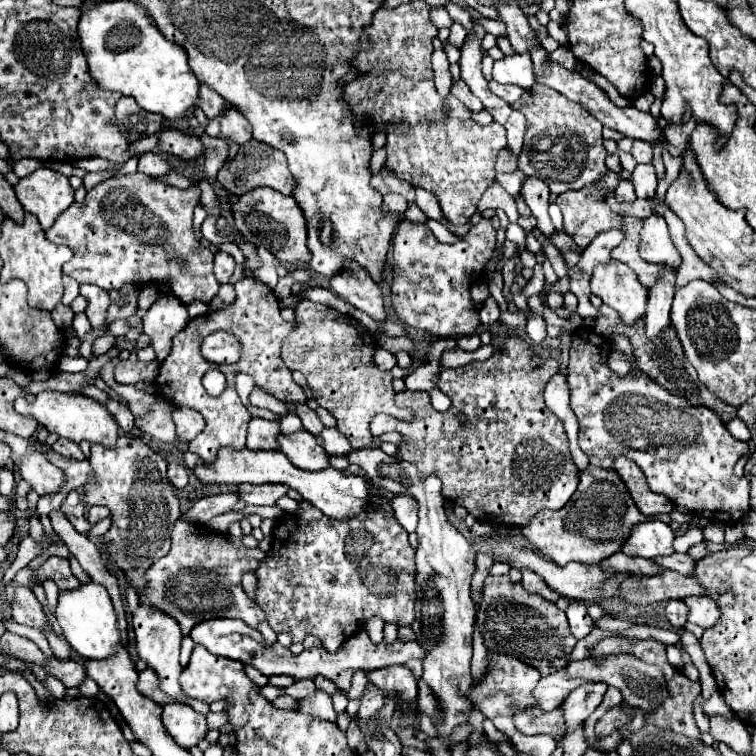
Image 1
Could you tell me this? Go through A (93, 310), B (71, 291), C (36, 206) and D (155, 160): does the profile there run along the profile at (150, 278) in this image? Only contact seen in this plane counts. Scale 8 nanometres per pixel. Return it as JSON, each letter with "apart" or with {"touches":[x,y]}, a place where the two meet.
{"A":{"touches":[95,285]},"B":{"touches":[72,278]},"C":{"touches":[58,216]},"D":{"touches":[144,173]}}

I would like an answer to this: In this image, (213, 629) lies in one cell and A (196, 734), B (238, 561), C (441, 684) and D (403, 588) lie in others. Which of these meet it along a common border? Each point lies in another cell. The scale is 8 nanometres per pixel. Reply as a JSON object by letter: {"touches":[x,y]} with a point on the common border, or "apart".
{"A":"apart","B":{"touches":[222,617]},"C":{"touches":[422,648]},"D":{"touches":[348,638]}}

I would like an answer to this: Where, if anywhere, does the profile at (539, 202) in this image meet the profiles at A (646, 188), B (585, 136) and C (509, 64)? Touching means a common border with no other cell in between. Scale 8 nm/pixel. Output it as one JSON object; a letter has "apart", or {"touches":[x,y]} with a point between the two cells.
{"A":"apart","B":{"touches":[541,179]},"C":"apart"}

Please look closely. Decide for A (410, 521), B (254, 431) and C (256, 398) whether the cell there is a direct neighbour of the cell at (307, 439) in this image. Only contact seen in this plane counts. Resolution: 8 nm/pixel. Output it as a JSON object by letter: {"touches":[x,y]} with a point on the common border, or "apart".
{"A":"apart","B":{"touches":[278,441]},"C":"apart"}

